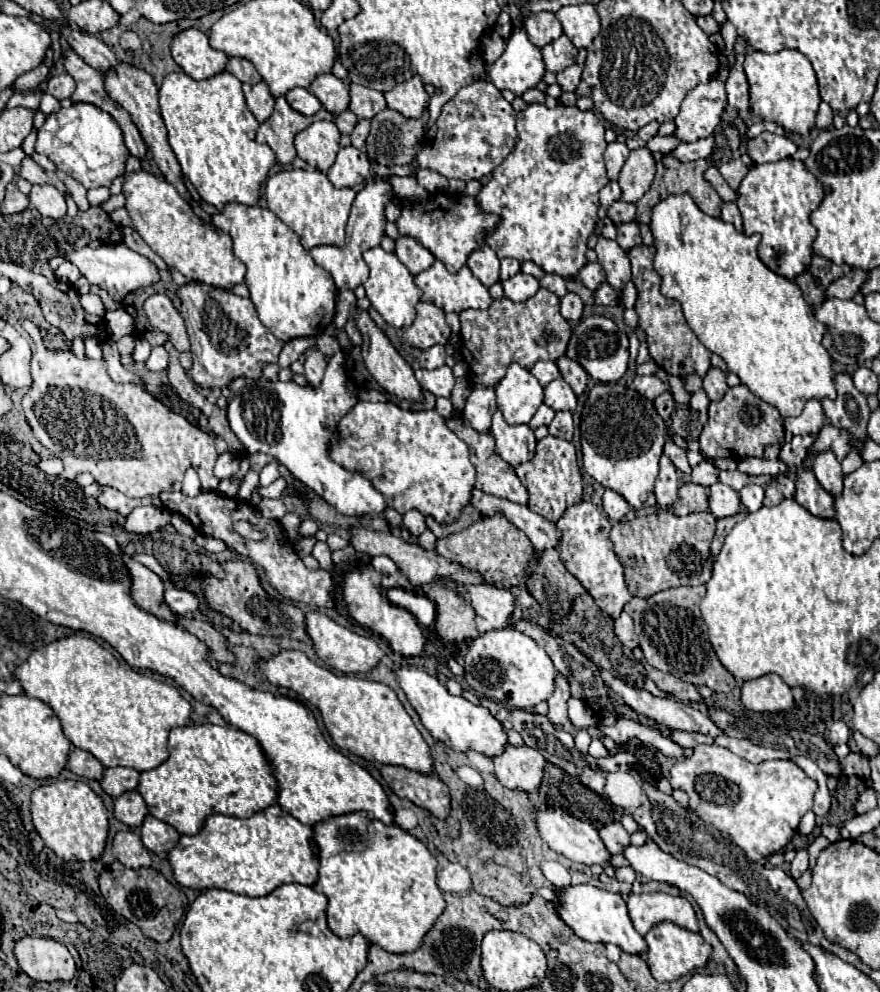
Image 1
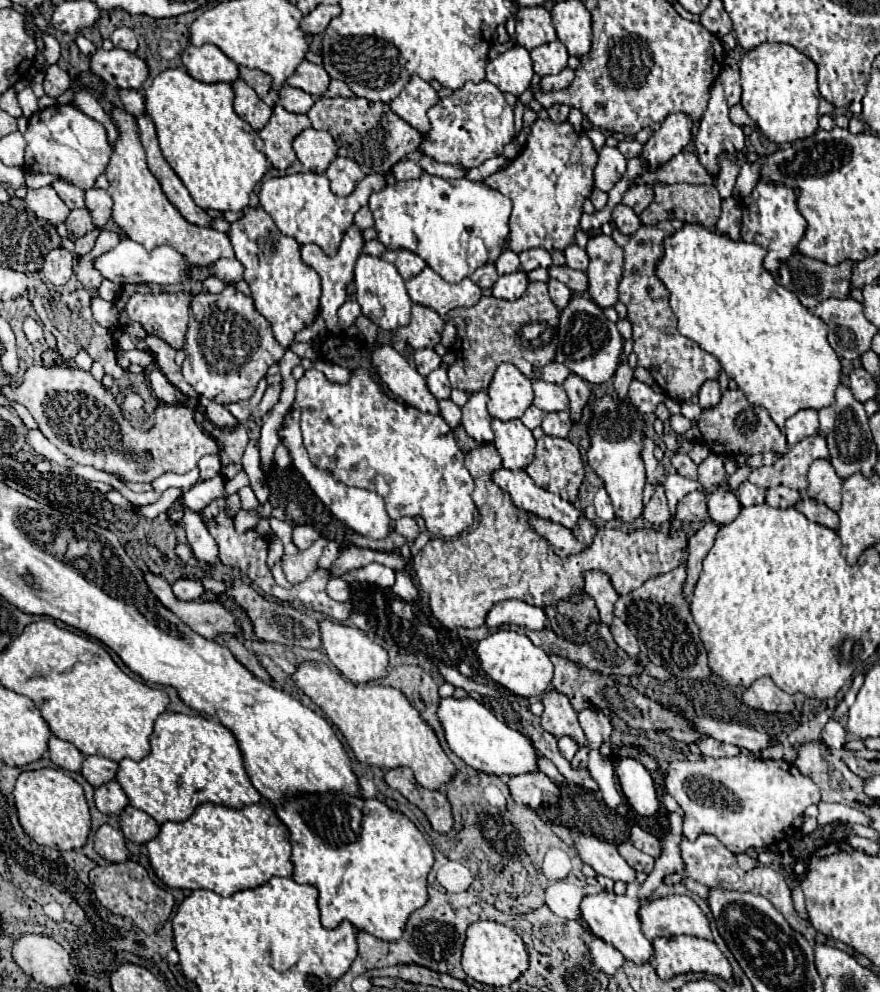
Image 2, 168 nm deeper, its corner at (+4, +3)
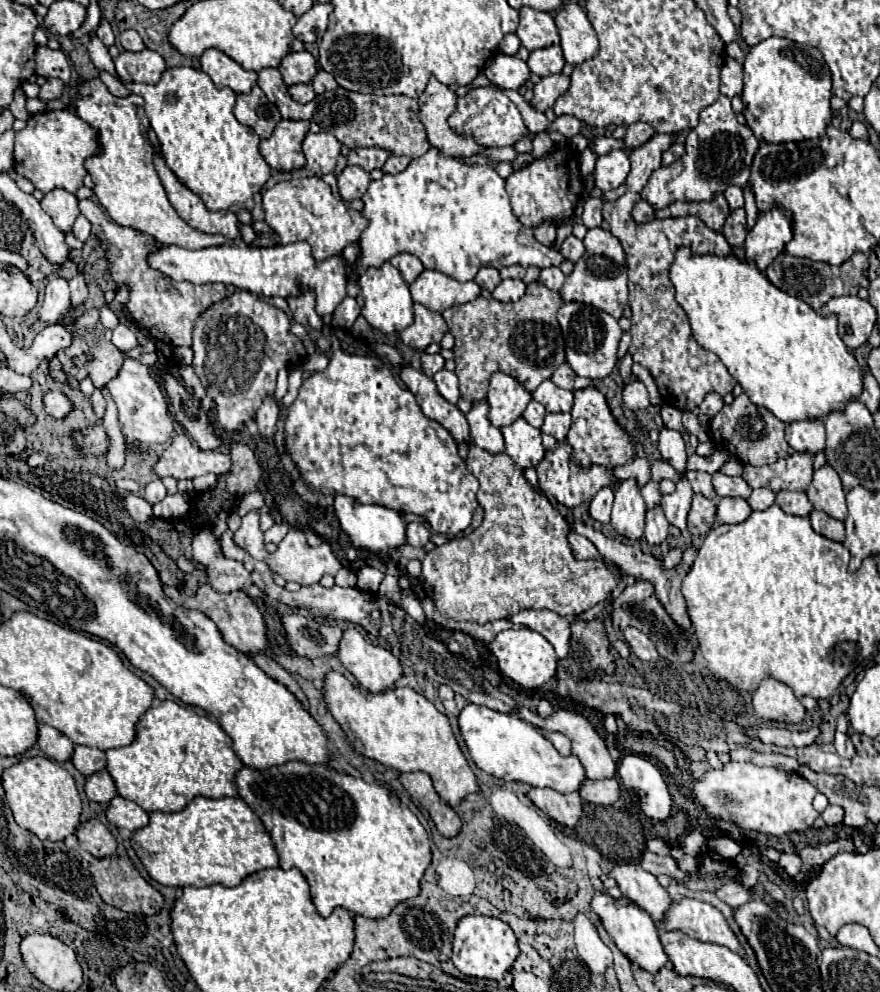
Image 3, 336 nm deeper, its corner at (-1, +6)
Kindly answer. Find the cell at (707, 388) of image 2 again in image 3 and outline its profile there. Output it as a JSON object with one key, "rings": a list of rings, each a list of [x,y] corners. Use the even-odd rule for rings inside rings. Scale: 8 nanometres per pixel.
{"rings":[[[708,393],[708,395],[704,397],[702,405],[700,405],[700,413],[702,413],[702,415],[706,415],[708,419],[712,419],[712,417],[722,409],[722,407],[724,407],[722,397],[720,397],[720,395],[716,395],[716,393]]]}

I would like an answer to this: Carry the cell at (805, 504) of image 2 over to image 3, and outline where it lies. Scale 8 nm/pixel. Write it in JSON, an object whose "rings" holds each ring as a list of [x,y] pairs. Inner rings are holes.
{"rings":[[[812,511],[810,513],[810,523],[812,529],[832,541],[844,541],[844,523],[838,519],[830,519],[828,515],[824,515],[824,511]]]}

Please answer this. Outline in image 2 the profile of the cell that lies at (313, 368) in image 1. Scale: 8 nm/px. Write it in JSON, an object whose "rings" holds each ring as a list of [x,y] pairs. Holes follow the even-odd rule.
{"rings":[[[309,368],[303,378],[297,380],[293,406],[301,412],[303,444],[311,462],[323,470],[329,470],[347,486],[365,488],[383,496],[391,520],[401,516],[421,516],[429,534],[439,538],[453,538],[473,524],[475,504],[471,494],[475,482],[463,464],[463,452],[459,450],[451,428],[439,414],[421,412],[389,398],[367,370],[355,372],[353,386],[339,386],[329,382],[323,372]]]}

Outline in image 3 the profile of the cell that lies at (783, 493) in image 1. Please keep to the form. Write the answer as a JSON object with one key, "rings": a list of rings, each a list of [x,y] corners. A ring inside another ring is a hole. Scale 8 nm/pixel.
{"rings":[[[780,491],[780,493],[776,493],[776,505],[784,513],[798,515],[798,517],[808,517],[810,511],[814,509],[812,503],[808,501],[806,493],[802,493],[802,491]]]}

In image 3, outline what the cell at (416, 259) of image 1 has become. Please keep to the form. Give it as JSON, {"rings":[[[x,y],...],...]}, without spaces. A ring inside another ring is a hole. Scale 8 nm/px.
{"rings":[[[400,253],[400,255],[392,257],[392,259],[390,259],[390,263],[400,271],[400,275],[404,277],[404,281],[406,281],[406,283],[414,283],[414,281],[416,281],[416,277],[424,271],[424,267],[422,267],[420,259],[416,259],[416,257],[414,257],[414,255],[410,255],[410,253]]]}

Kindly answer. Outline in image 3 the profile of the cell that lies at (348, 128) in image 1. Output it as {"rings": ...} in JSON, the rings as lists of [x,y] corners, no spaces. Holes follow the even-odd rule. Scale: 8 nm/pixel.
{"rings":[[[262,69],[258,73],[258,87],[266,93],[266,97],[280,109],[284,119],[294,121],[310,121],[312,133],[330,133],[342,145],[356,149],[356,147],[380,147],[392,155],[406,155],[406,157],[420,157],[430,149],[426,129],[420,123],[420,107],[418,99],[406,95],[364,95],[344,91],[342,87],[334,91],[326,91],[316,95],[310,103],[302,105],[288,95],[288,87],[282,81],[278,69]]]}

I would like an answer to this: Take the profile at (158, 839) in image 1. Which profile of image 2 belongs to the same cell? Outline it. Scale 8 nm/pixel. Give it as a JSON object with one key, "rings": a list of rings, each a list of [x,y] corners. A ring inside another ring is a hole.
{"rings":[[[127,806],[119,818],[121,818],[121,830],[125,838],[135,844],[147,844],[149,840],[157,838],[161,828],[149,814],[133,806]]]}

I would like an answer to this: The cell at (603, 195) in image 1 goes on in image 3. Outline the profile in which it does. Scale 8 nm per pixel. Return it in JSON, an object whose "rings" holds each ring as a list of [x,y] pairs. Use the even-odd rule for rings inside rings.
{"rings":[[[586,199],[584,201],[584,213],[582,213],[582,223],[590,227],[600,227],[602,223],[602,199]]]}

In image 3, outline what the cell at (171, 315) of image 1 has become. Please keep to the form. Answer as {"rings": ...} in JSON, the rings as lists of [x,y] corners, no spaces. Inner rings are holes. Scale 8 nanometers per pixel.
{"rings":[[[90,199],[80,201],[80,211],[86,215],[86,219],[92,225],[92,233],[98,237],[106,259],[108,259],[108,279],[116,285],[128,285],[130,287],[130,299],[126,303],[128,313],[144,325],[152,337],[172,345],[190,345],[192,343],[192,331],[198,321],[198,317],[212,307],[214,303],[220,303],[226,299],[226,285],[206,283],[206,285],[192,285],[192,283],[176,283],[170,277],[162,275],[160,271],[152,269],[148,265],[148,257],[156,251],[156,239],[152,235],[146,235],[142,231],[136,231],[132,227],[114,225],[104,211]]]}

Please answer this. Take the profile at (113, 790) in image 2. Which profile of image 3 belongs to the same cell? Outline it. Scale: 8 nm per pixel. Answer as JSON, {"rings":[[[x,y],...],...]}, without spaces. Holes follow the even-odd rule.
{"rings":[[[102,769],[94,775],[88,775],[86,783],[84,783],[84,791],[86,791],[88,799],[92,799],[96,803],[108,803],[112,797],[116,797],[116,785],[106,769]]]}

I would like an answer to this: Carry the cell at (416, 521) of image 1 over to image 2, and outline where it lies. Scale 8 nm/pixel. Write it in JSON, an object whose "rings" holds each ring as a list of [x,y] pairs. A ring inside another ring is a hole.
{"rings":[[[409,516],[395,520],[395,530],[397,530],[403,538],[407,538],[407,540],[417,538],[417,534],[419,534],[419,526],[417,526],[417,522],[415,522],[413,518],[409,518]]]}

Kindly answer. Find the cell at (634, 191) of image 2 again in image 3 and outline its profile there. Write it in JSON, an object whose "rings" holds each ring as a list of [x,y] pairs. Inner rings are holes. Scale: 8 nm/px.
{"rings":[[[720,95],[712,105],[700,111],[700,121],[690,129],[684,147],[684,159],[676,159],[670,167],[662,165],[656,169],[642,191],[642,197],[652,203],[654,209],[664,209],[674,201],[710,201],[730,185],[740,189],[748,185],[752,157],[758,151],[758,139],[746,125],[736,121],[726,95]]]}

